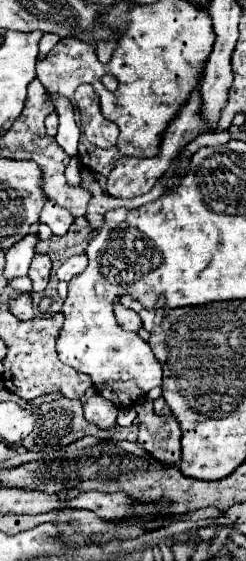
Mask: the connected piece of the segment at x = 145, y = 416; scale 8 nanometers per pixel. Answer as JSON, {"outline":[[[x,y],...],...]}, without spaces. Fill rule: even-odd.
{"outline":[[[140,399],[134,407],[140,419],[138,443],[162,465],[172,467],[180,463],[180,425],[174,417],[156,415],[150,399]]]}

